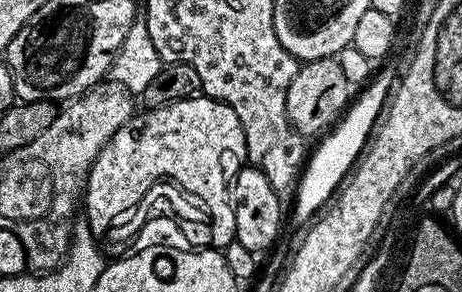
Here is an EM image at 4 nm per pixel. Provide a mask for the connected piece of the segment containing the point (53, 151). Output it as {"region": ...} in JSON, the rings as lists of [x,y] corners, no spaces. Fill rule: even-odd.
{"region":[[[113,81],[103,82],[95,86],[84,95],[77,96],[67,102],[59,110],[56,121],[36,137],[36,141],[28,141],[22,148],[28,155],[36,155],[50,163],[50,177],[56,183],[60,193],[62,209],[56,223],[32,223],[28,229],[20,229],[16,237],[20,237],[20,245],[24,245],[26,266],[31,272],[45,273],[62,266],[72,246],[70,240],[70,226],[74,223],[74,206],[79,206],[80,192],[83,190],[87,175],[90,174],[90,165],[96,161],[100,149],[126,122],[136,114],[134,100],[129,91],[120,89]]]}

